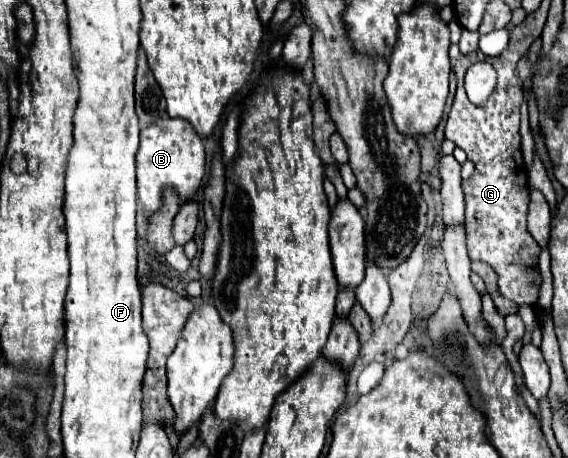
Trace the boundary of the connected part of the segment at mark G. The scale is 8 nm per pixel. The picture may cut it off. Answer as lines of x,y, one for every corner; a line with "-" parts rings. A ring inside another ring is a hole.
480,50
466,54
456,62
454,72
458,78
458,90
456,90
452,112
446,122
446,138
452,140
458,148
462,148
468,154
468,160
474,162
472,178
468,178
468,182
462,182
464,198
466,198
466,246
468,246
470,260
488,262
496,270
498,288
504,298
516,302
516,304
534,306
534,302
538,300
538,284
542,278
540,278
540,274
536,274
536,272
532,274
532,270
530,270
530,264
538,262
540,246
536,244
536,240
530,236
530,232
526,228
528,176
526,176
526,166
524,166
524,158
522,158
522,150
520,150
520,106
524,100
524,90
520,86
518,76
514,74
514,70
504,70
504,66
500,66
500,64
506,64
506,62
492,60
492,58
484,56
-
474,60
490,60
500,70
496,92
490,96
486,106
472,106
472,102
466,98
466,92
464,92
464,72

